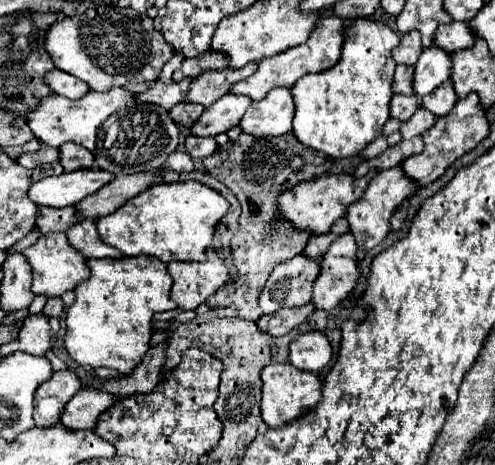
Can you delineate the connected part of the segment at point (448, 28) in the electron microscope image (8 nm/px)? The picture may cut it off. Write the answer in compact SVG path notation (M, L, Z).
M451 22L451 24L441 24L435 32L435 46L447 50L447 52L457 52L463 48L473 46L473 30L465 22Z

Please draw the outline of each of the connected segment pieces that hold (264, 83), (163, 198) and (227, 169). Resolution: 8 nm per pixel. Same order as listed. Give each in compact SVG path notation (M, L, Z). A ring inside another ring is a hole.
M325 16L323 20L317 22L315 30L311 32L309 40L297 48L289 48L277 56L271 56L269 60L261 60L259 62L259 68L255 74L251 74L247 80L241 80L237 82L231 92L233 94L243 94L243 96L249 96L251 100L261 100L265 98L271 88L277 88L277 86L293 86L303 74L309 74L309 72L321 72L321 70L329 70L333 68L333 64L337 64L339 56L341 56L341 44L345 40L345 22L337 16Z
M189 180L189 182L161 182L147 188L117 212L97 220L99 236L105 244L117 248L125 256L147 254L163 260L205 260L205 252L213 242L217 224L227 214L229 202L217 190Z
M293 132L273 136L273 138L261 138L261 136L249 136L241 134L235 142L227 142L225 146L219 146L211 156L203 158L205 170L223 182L239 200L241 204L241 218L239 218L239 232L231 240L231 250L235 258L235 266L239 270L239 276L235 282L227 282L225 286L219 288L217 294L209 296L207 304L211 308L219 306L219 316L227 318L247 318L247 320L257 320L261 316L259 308L259 294L261 288L265 286L273 266L277 262L289 260L297 254L303 252L305 244L311 238L309 230L299 230L293 228L287 220L277 216L277 196L293 186L297 186L303 180L315 180L325 174L329 174L331 158L325 154L313 152L305 148ZM295 156L303 158L303 168L293 170L289 164Z

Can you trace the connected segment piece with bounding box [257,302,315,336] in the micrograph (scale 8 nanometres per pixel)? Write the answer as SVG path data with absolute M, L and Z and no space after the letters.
M313 302L303 304L301 308L281 308L281 312L273 312L273 316L265 314L257 320L259 330L271 334L271 336L283 336L291 332L295 326L307 320L307 316L315 310Z

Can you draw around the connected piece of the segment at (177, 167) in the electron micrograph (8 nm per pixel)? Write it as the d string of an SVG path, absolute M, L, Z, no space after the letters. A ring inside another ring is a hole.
M183 150L171 152L165 164L167 164L171 170L175 170L175 172L191 172L191 170L195 168L193 158L191 158L187 152L183 152Z

